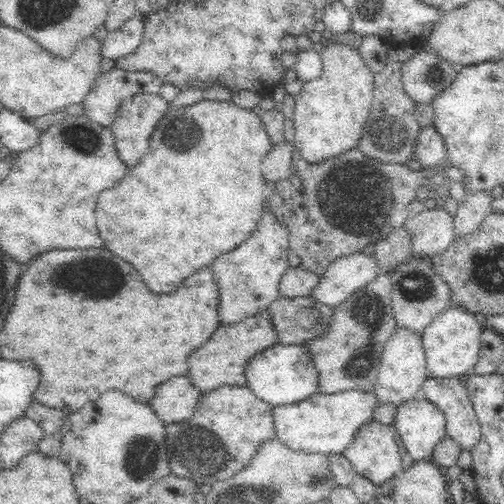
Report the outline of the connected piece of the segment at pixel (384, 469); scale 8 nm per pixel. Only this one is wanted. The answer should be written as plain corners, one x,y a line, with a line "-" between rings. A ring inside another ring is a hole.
374,420
362,426
356,434
352,444
344,450
349,462
354,466
358,475
366,476
376,485
383,485
385,481
395,479
404,470
402,454
391,430
391,425
381,424

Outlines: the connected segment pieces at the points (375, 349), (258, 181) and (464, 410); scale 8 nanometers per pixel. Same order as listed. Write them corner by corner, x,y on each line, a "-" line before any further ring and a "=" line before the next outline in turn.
384,272
335,307
328,334
310,344
314,363
320,371
318,392
331,393
350,387
374,388
384,346
399,327
392,305
392,290
391,276
=
202,99
182,109
170,108
169,112
157,123
148,152
142,157
142,160
136,166
132,166
130,172
118,184
114,184
110,190
106,190
106,194
100,194
100,200
98,200
98,228
100,228
100,234
104,238
104,244
114,254
122,254
124,258
130,258
130,262
146,278
146,282
148,282
148,286
152,290
158,290
162,294
178,290
178,286
182,286
182,278
194,274
194,270
198,270
198,266
210,264
214,258
218,258
218,256
244,242
258,219
262,218
264,212
262,208
264,208
264,200
266,199
264,190
267,180
264,173
262,173
261,166
272,147
270,135
260,116
256,112
252,112
252,110
239,108
231,100
=
474,368
460,374
453,374
445,377
427,377
423,382
420,395
430,399
435,405
438,405
446,415
446,432
450,437
456,439
462,449
471,450
480,442
482,436
482,423
478,419
472,397
468,393
466,386
472,380
472,376
477,376

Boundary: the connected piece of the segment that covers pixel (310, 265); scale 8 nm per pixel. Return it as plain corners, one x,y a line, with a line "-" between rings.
358,147
353,148
352,150
347,150
345,153
339,154
338,156
329,158
324,164
312,164
306,162
297,149
295,149
292,154
289,174
285,178
275,181
276,188
273,195
269,198
269,201
271,210
274,211
284,223
288,223
288,229
290,229
289,250
292,250
300,258
301,266
304,269
316,273
321,270
326,270
326,267
330,262
333,262
346,254
352,254
352,252
356,252
355,250
362,250
368,243
377,242
382,237
385,237
390,231
393,231
400,225
404,225
410,215
407,210
408,204
415,200
416,190
420,184
423,184
424,180
428,180
428,174
423,169
420,169
419,171
412,170
410,166
404,164
392,164
369,157

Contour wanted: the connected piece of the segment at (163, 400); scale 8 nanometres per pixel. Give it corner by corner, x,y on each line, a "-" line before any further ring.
177,374
158,386
150,402
164,422
170,424
192,418
204,393
189,374

